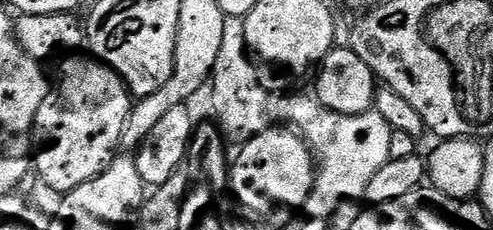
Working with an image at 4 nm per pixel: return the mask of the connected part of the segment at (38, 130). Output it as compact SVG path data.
M76 54L60 68L56 80L51 85L47 98L38 106L36 119L32 121L31 143L34 145L34 172L39 183L45 188L53 188L57 194L63 194L90 182L99 172L105 172L121 147L120 139L124 133L124 124L128 121L134 107L133 97L113 68L100 63L95 58Z

